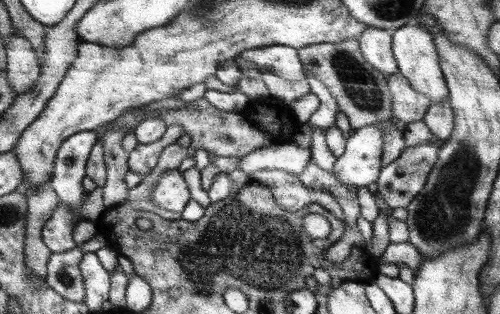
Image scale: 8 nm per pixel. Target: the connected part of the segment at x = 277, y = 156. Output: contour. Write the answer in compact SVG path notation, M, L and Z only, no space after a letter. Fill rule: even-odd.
M289 141L279 146L261 148L249 155L240 156L239 171L249 176L264 169L280 169L284 172L300 175L312 160L310 150L305 150Z

